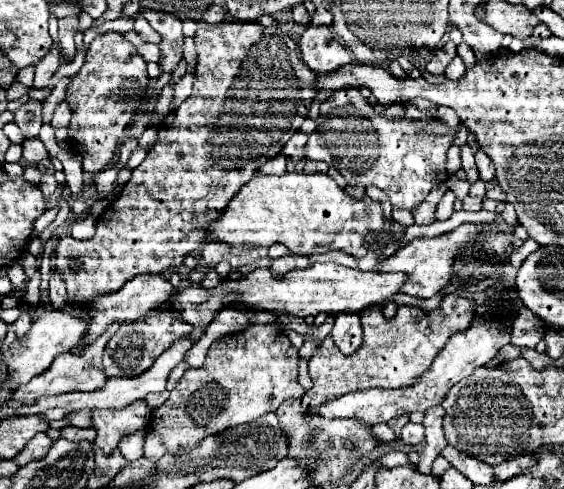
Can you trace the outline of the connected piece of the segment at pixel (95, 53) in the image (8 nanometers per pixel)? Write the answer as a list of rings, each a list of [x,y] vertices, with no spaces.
[[[105,33],[93,39],[85,65],[71,79],[65,101],[73,109],[69,125],[71,149],[81,155],[83,169],[87,173],[99,173],[113,165],[123,139],[123,129],[135,115],[137,101],[147,89],[147,63],[121,33]]]

